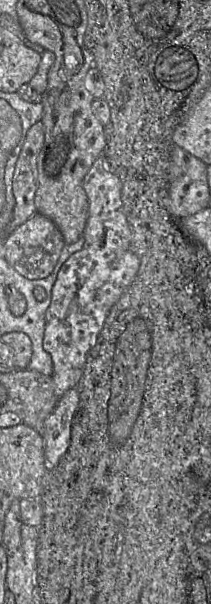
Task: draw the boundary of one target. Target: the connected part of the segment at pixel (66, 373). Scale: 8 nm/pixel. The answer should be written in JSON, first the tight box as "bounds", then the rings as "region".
{"bounds":[43,156,140,397],"region":[[[105,156],[98,157],[84,177],[89,213],[83,247],[61,266],[46,311],[43,347],[53,361],[52,379],[57,397],[78,386],[88,352],[96,344],[110,309],[134,281],[140,258],[131,250],[131,230],[123,211],[122,183]]]}

